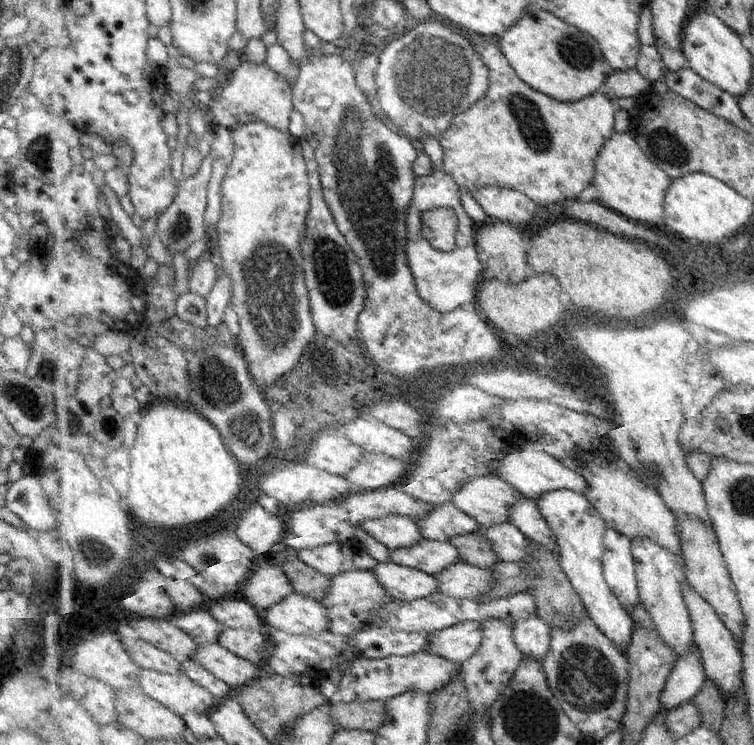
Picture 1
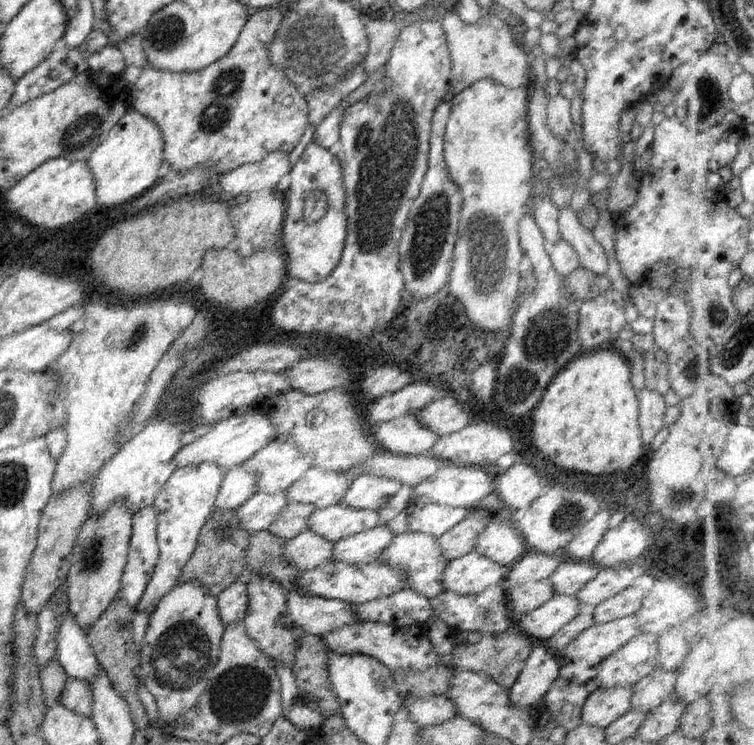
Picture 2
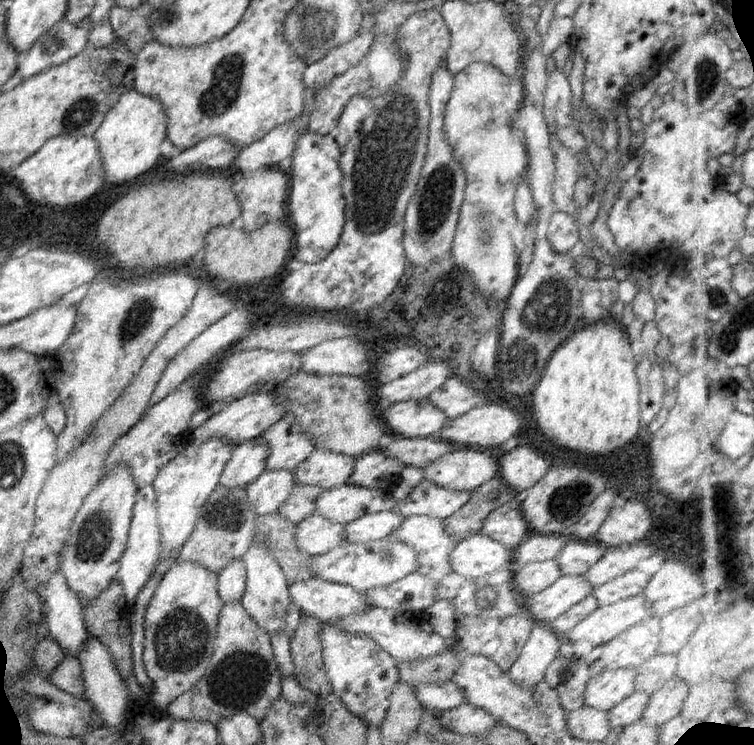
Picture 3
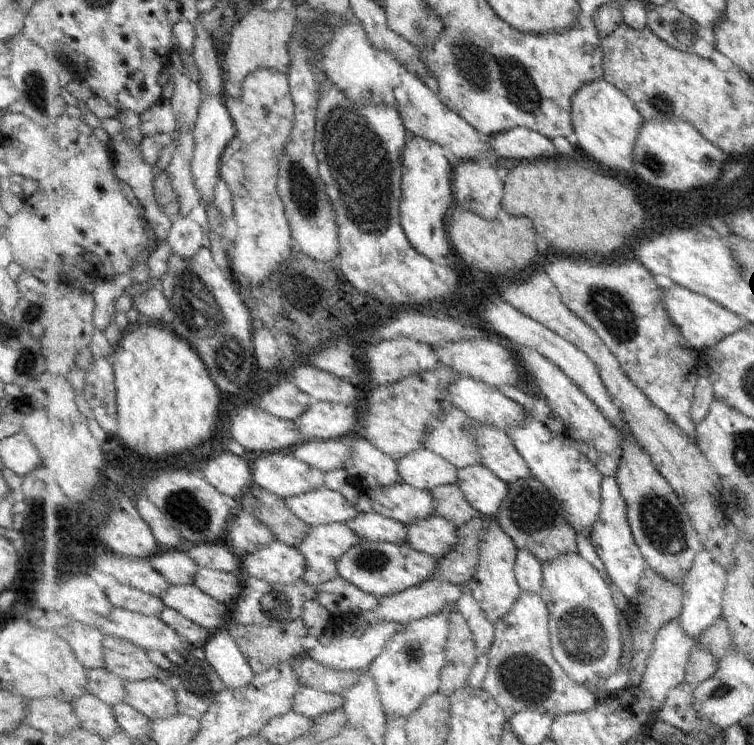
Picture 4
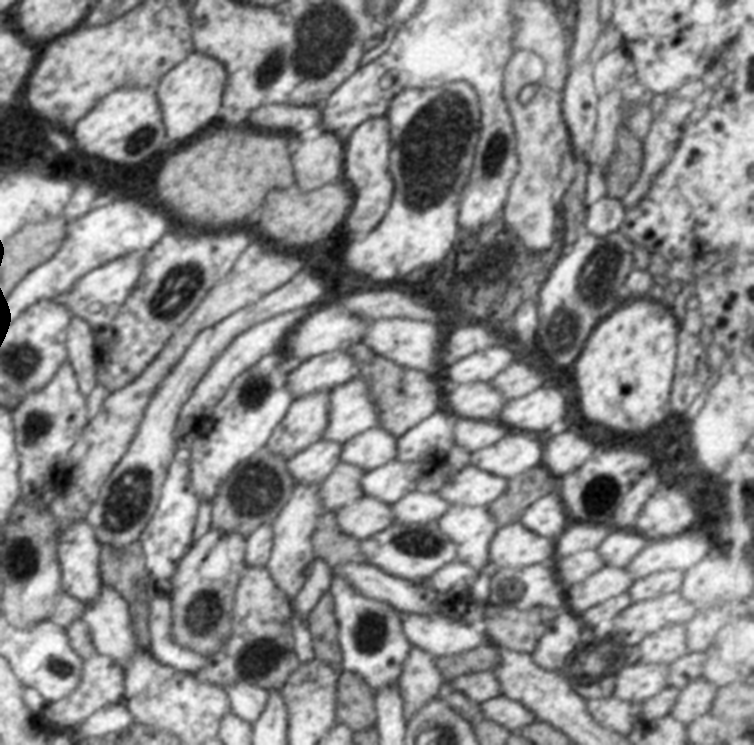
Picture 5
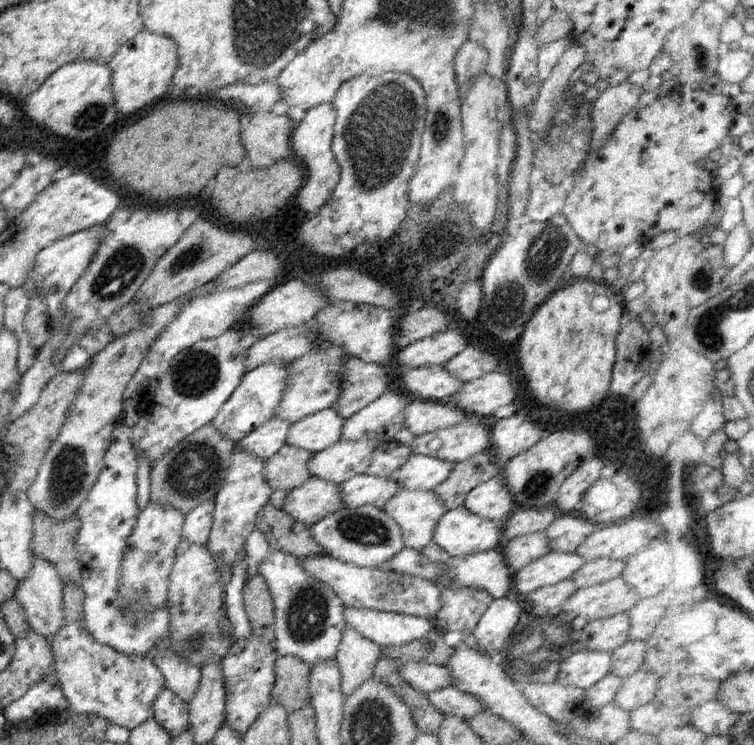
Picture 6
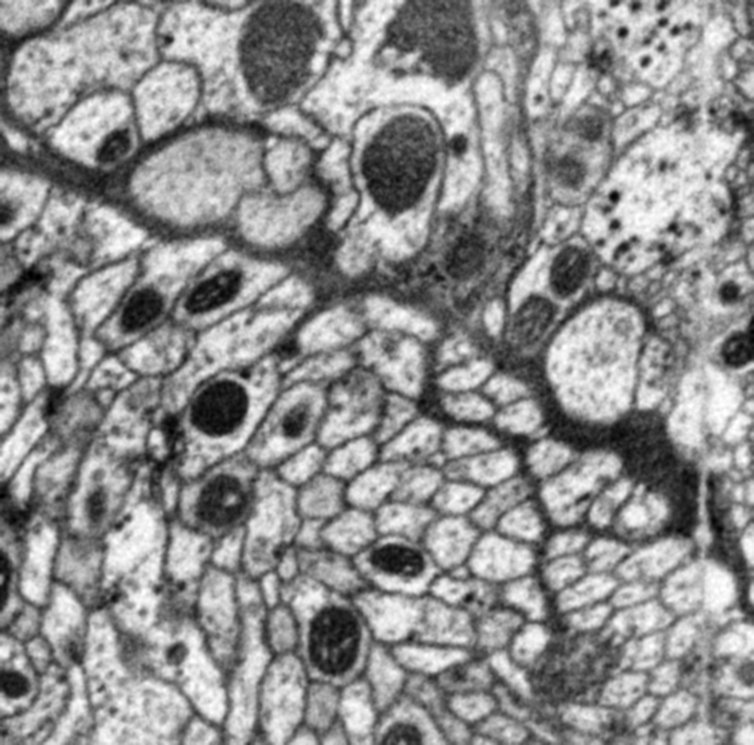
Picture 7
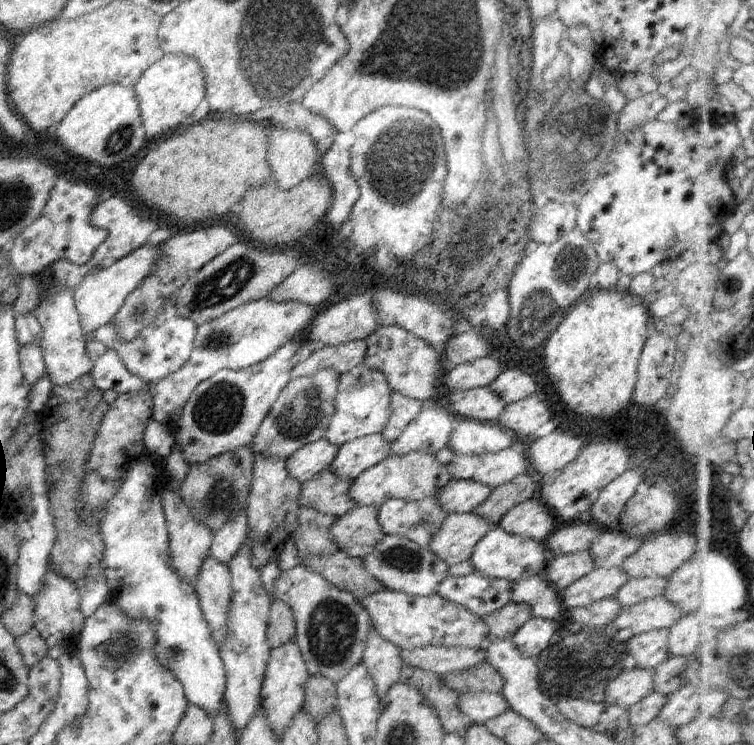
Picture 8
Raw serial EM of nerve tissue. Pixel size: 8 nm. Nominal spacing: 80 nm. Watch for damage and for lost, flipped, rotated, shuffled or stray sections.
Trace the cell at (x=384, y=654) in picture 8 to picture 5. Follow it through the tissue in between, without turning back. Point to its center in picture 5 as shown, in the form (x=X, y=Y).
(x=420, y=680)

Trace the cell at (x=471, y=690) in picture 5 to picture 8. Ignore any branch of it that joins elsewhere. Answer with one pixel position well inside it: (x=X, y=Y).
(x=478, y=707)

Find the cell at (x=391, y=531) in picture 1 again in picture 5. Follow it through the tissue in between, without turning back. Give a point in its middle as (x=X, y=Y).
(x=436, y=435)

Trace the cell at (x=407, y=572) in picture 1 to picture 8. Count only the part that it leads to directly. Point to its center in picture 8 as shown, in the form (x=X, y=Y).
(x=417, y=521)

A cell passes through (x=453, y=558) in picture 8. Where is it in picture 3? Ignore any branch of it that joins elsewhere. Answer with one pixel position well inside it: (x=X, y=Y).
(x=427, y=535)

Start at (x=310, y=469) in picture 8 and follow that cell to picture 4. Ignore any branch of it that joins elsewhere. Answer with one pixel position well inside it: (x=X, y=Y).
(x=484, y=491)

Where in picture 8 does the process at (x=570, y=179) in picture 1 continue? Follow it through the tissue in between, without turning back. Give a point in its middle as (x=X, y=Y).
(x=267, y=50)

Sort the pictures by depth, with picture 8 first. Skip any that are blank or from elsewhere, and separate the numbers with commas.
8, 7, 6, 5, 4, 3, 2, 1

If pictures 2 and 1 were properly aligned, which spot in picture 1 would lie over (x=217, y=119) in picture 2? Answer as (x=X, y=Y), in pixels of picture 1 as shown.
(x=532, y=140)

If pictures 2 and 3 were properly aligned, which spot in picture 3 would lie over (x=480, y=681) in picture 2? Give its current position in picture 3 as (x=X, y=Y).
(x=479, y=666)

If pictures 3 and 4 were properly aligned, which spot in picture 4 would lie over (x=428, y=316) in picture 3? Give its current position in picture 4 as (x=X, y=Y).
(x=322, y=323)

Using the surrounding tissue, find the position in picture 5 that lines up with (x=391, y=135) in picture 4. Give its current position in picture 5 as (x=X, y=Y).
(x=400, y=118)

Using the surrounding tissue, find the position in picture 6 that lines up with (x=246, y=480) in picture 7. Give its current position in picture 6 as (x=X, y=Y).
(x=220, y=446)

